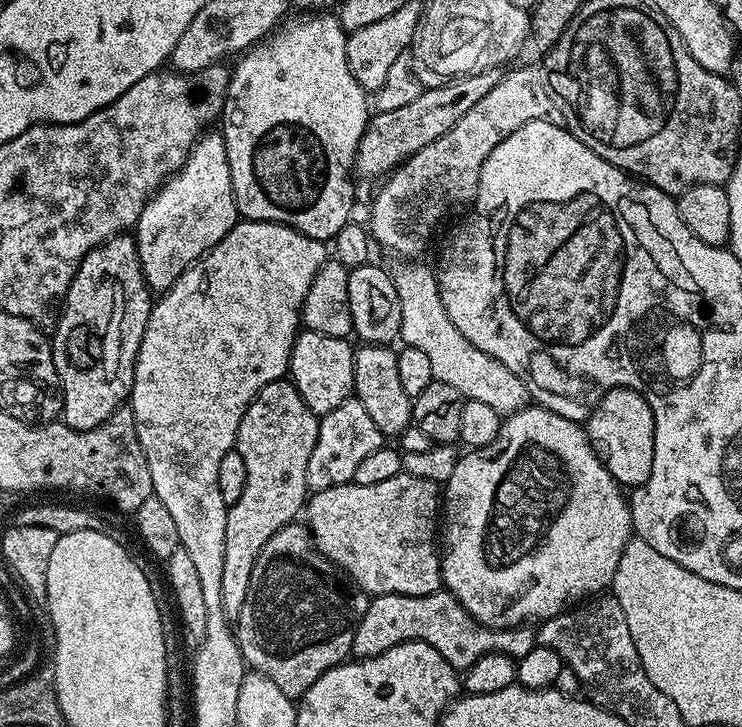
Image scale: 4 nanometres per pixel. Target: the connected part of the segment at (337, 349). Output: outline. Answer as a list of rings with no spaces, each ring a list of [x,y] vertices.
[[[304,330],[292,348],[291,382],[316,416],[330,414],[330,410],[338,410],[342,402],[353,399],[354,348],[348,343],[345,338],[330,338],[326,334]]]

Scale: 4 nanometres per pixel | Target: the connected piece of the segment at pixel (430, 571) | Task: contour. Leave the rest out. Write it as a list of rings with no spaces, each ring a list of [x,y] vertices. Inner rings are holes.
[[[399,472],[394,478],[387,482],[378,482],[378,486],[362,486],[355,482],[347,484],[336,484],[333,488],[327,488],[321,492],[312,492],[306,504],[306,527],[312,537],[316,548],[328,560],[333,560],[339,568],[351,576],[360,589],[367,592],[369,597],[385,596],[386,594],[402,594],[403,596],[425,596],[441,591],[442,581],[440,579],[440,557],[441,549],[438,547],[438,517],[442,512],[442,492],[441,489],[426,478],[414,478],[409,472]]]

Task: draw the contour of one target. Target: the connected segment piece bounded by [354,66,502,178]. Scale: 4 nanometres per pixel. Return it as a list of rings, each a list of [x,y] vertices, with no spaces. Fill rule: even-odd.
[[[488,66],[483,70],[449,80],[437,88],[424,88],[418,94],[418,98],[414,98],[414,102],[401,106],[399,110],[376,112],[369,119],[362,134],[362,142],[356,151],[355,175],[387,177],[415,152],[422,150],[422,146],[430,146],[430,142],[445,136],[458,122],[458,118],[469,112],[474,102],[482,102],[482,98],[486,98],[486,94],[490,94],[490,90],[498,86],[502,72],[496,68],[499,67]]]

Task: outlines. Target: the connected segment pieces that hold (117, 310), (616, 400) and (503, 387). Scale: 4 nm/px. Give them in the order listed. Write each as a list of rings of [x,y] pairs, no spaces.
[[[121,234],[98,245],[80,263],[59,309],[56,333],[50,336],[62,389],[63,423],[89,432],[125,407],[132,395],[138,350],[153,303],[131,235]]]
[[[612,388],[589,413],[584,429],[597,456],[621,487],[640,487],[649,480],[654,462],[654,418],[642,392]]]
[[[400,262],[400,265],[392,272],[392,281],[396,283],[398,290],[398,302],[402,302],[400,340],[409,348],[422,350],[422,354],[426,354],[426,358],[430,361],[430,367],[434,369],[433,380],[442,382],[446,386],[454,386],[454,390],[458,390],[458,394],[463,396],[465,401],[486,402],[486,405],[492,406],[501,414],[511,414],[529,407],[530,393],[522,382],[522,378],[518,378],[518,374],[506,370],[506,366],[502,366],[502,362],[498,362],[487,356],[482,350],[478,350],[478,346],[474,346],[470,342],[470,338],[466,338],[466,334],[462,334],[462,330],[458,330],[458,326],[454,326],[450,314],[446,314],[446,306],[442,306],[440,287],[436,281],[435,271],[431,267],[428,269],[424,264],[416,263],[420,262]]]

